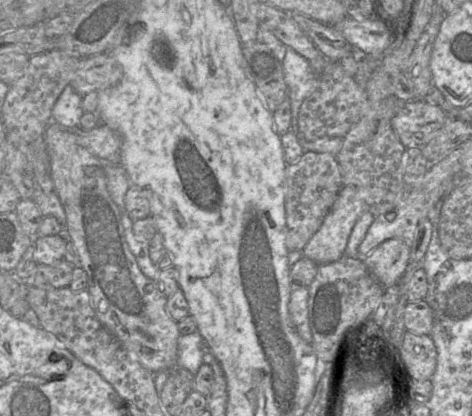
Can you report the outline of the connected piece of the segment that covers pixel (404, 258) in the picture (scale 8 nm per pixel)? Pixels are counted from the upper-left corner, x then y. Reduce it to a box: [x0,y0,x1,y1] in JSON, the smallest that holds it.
[364,238,410,287]

